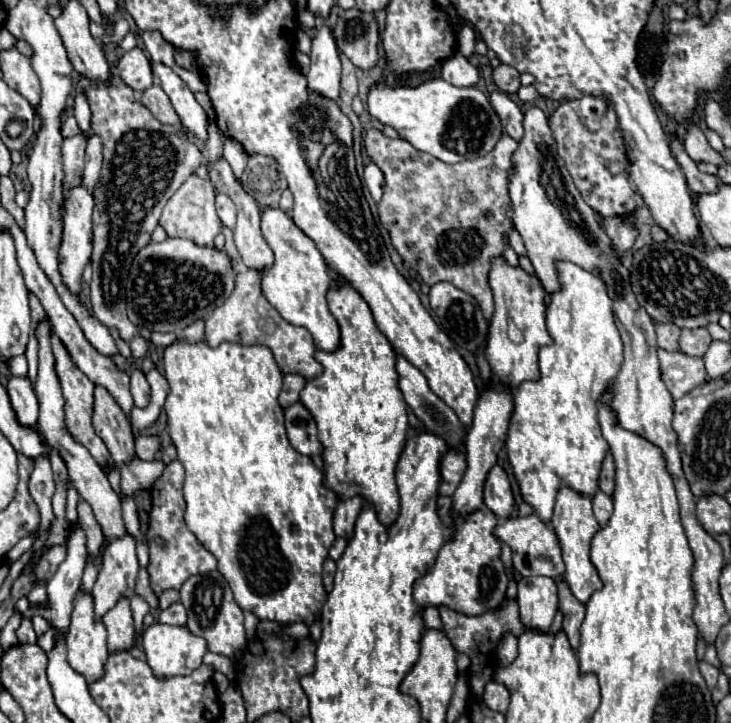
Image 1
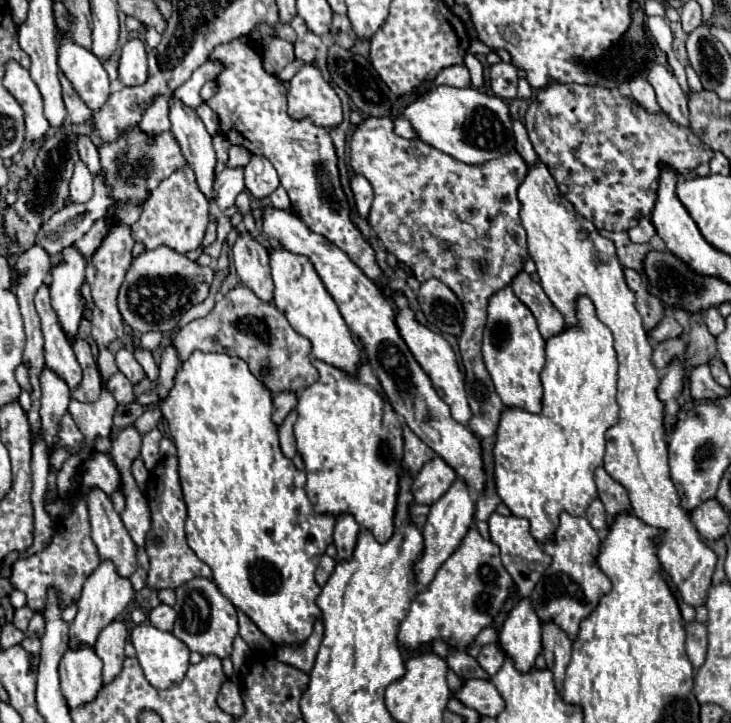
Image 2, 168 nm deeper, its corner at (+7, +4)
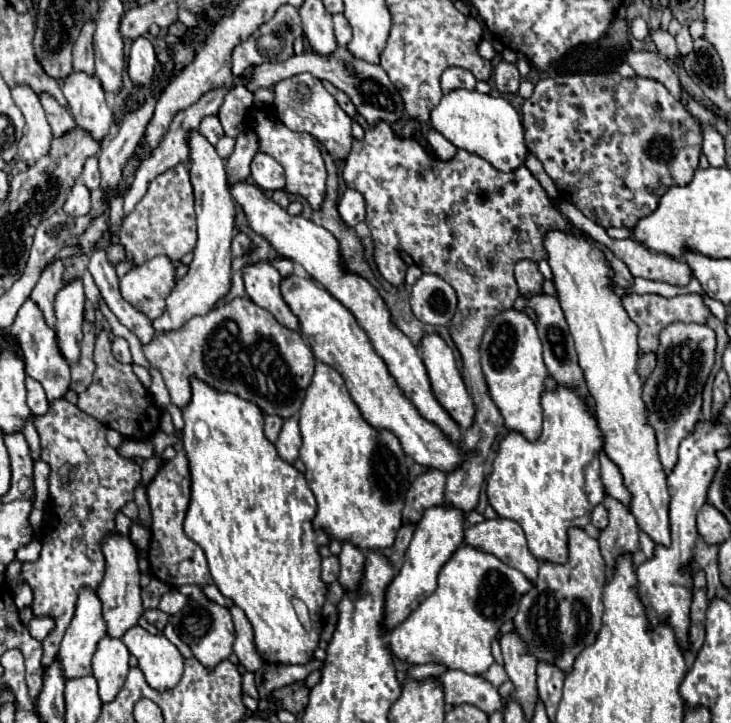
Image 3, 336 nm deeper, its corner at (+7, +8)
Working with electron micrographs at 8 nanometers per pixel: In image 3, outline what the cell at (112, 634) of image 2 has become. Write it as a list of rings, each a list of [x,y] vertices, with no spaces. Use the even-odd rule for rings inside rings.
[[[104,636],[98,642],[98,650],[92,658],[92,674],[98,680],[98,694],[102,702],[110,702],[124,686],[124,678],[128,674],[128,658],[130,652],[122,638]]]

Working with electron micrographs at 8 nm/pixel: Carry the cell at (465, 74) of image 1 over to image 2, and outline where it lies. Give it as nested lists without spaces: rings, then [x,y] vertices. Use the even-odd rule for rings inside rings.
[[[448,66],[436,76],[434,84],[436,86],[448,84],[448,86],[456,86],[456,88],[468,88],[470,86],[470,72],[466,66]]]

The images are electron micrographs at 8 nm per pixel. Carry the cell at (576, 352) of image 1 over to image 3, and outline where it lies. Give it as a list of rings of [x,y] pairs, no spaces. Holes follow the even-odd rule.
[[[556,384],[554,390],[544,390],[544,394],[542,394],[542,408],[544,408],[544,430],[542,430],[542,434],[540,434],[538,440],[530,442],[528,438],[524,438],[524,436],[522,436],[520,432],[516,432],[516,430],[510,430],[510,432],[500,440],[500,444],[498,444],[498,454],[496,454],[494,462],[492,462],[492,474],[488,476],[486,494],[488,494],[490,504],[492,504],[494,510],[498,512],[498,516],[510,518],[510,520],[518,522],[518,524],[524,528],[524,534],[526,534],[526,540],[528,540],[528,548],[530,548],[530,552],[532,552],[540,562],[548,560],[548,562],[564,564],[564,562],[568,560],[568,534],[566,534],[568,528],[572,528],[572,526],[584,528],[584,526],[590,522],[590,512],[592,512],[592,508],[604,500],[604,484],[602,484],[602,476],[600,476],[600,456],[598,456],[598,452],[604,448],[604,434],[602,434],[602,430],[600,430],[600,426],[598,426],[596,416],[588,410],[586,400],[584,400],[584,398],[580,396],[580,392],[576,392],[574,388],[568,388],[568,386],[564,386],[564,384]]]

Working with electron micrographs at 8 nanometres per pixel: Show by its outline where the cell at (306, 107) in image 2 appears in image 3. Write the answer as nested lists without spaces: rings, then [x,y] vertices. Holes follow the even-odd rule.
[[[308,72],[296,74],[292,78],[280,80],[276,84],[274,92],[276,92],[276,96],[274,96],[274,112],[280,118],[280,122],[284,122],[290,130],[312,134],[316,140],[320,140],[326,146],[326,150],[336,160],[344,160],[348,156],[352,140],[354,140],[352,132],[350,132],[352,118],[338,106],[334,96],[330,96],[326,92],[326,88],[322,86],[322,82],[318,78],[314,78]]]

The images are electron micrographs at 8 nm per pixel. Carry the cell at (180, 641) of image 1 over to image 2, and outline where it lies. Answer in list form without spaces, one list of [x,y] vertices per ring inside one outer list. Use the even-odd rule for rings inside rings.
[[[140,624],[136,626],[132,632],[130,632],[130,640],[136,648],[136,658],[144,670],[144,676],[146,680],[158,688],[158,690],[164,690],[164,688],[172,688],[172,686],[178,686],[190,666],[188,662],[188,656],[190,656],[190,650],[188,646],[184,646],[184,642],[180,642],[174,634],[170,632],[162,632],[158,628],[154,628],[152,624]]]

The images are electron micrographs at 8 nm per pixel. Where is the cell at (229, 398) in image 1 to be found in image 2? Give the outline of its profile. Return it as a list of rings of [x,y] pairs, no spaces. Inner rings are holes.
[[[194,352],[176,372],[174,378],[174,388],[170,390],[168,398],[162,402],[156,402],[152,406],[160,406],[162,414],[168,422],[172,440],[178,448],[178,462],[180,462],[180,484],[184,490],[184,500],[188,506],[188,520],[186,520],[186,538],[188,546],[196,552],[196,556],[206,562],[212,568],[214,582],[218,590],[238,608],[242,610],[262,632],[266,638],[270,638],[278,646],[302,646],[306,638],[312,632],[314,622],[320,618],[320,608],[316,606],[316,598],[320,596],[320,586],[314,580],[316,566],[320,562],[320,556],[326,552],[326,546],[332,544],[332,532],[336,518],[334,516],[322,516],[314,512],[312,502],[306,496],[306,474],[296,470],[292,460],[288,460],[278,444],[278,432],[272,422],[272,394],[262,386],[260,380],[256,380],[246,362],[240,358],[232,358],[228,354],[204,354],[204,352]]]

